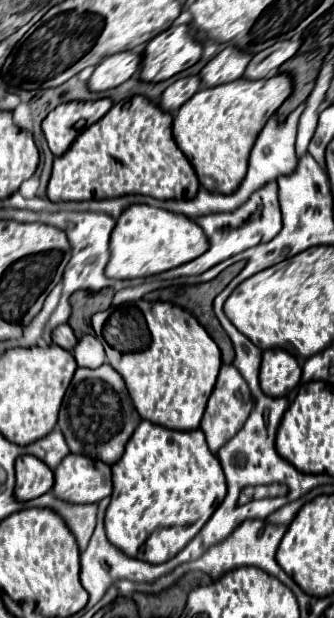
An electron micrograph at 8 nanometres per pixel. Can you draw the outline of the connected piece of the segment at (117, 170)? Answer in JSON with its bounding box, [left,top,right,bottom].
[48,96,200,202]

